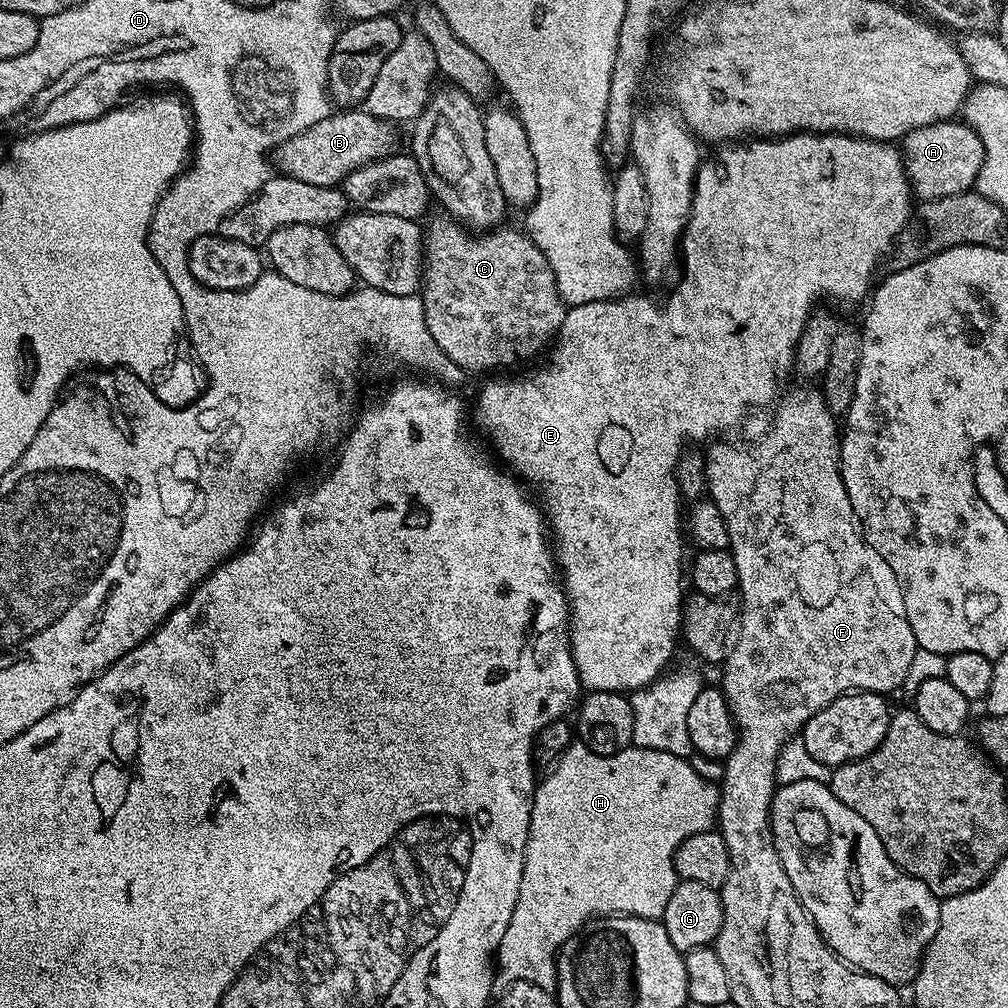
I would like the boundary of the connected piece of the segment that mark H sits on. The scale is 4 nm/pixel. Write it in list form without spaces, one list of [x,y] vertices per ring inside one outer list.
[[[573,742],[569,744],[568,749],[560,755],[559,760],[556,761],[554,767],[549,771],[553,772],[545,780],[543,777],[537,783],[536,793],[532,799],[530,830],[528,831],[526,850],[524,851],[522,882],[518,886],[518,902],[514,906],[514,914],[510,918],[510,926],[506,926],[506,934],[502,934],[502,942],[496,951],[494,975],[492,978],[493,993],[500,994],[516,982],[530,982],[534,986],[540,986],[544,991],[552,992],[556,987],[556,961],[560,949],[569,940],[573,939],[593,918],[637,916],[647,920],[660,920],[666,910],[666,904],[670,902],[670,896],[674,894],[678,883],[676,851],[679,850],[680,843],[688,836],[709,831],[717,823],[720,811],[721,789],[717,785],[715,788],[691,764],[693,762],[691,759],[678,754],[666,754],[666,750],[646,750],[645,748],[636,748],[629,751],[627,756],[628,769],[624,769],[619,764],[620,760],[617,757],[603,757],[602,754],[596,754],[593,749],[588,748],[584,743]]]

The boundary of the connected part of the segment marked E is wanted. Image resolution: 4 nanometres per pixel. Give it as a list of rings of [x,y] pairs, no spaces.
[[[793,132],[779,138],[728,142],[717,148],[720,149],[713,156],[705,155],[701,159],[700,168],[696,171],[692,205],[678,249],[682,264],[684,260],[685,276],[665,298],[664,304],[656,305],[650,297],[637,294],[615,300],[586,300],[583,304],[573,304],[565,311],[560,331],[554,337],[554,347],[547,353],[548,365],[545,368],[536,368],[525,376],[492,380],[482,385],[476,396],[476,420],[481,430],[500,447],[499,459],[505,465],[512,464],[508,466],[521,481],[540,487],[538,500],[550,525],[558,572],[562,577],[564,593],[570,601],[572,657],[580,674],[581,685],[593,692],[631,694],[648,687],[669,667],[668,659],[676,648],[676,640],[678,644],[682,632],[682,601],[686,596],[686,556],[684,560],[684,544],[680,541],[682,493],[676,465],[686,447],[684,439],[689,436],[692,439],[689,441],[700,442],[696,440],[704,440],[716,432],[728,432],[743,422],[751,404],[775,401],[776,372],[789,371],[793,367],[804,327],[817,307],[816,299],[829,296],[840,304],[860,300],[864,295],[865,299],[873,287],[872,275],[880,259],[883,256],[885,259],[891,253],[900,231],[907,228],[908,221],[914,216],[914,193],[908,179],[906,161],[895,143],[843,132]]]

